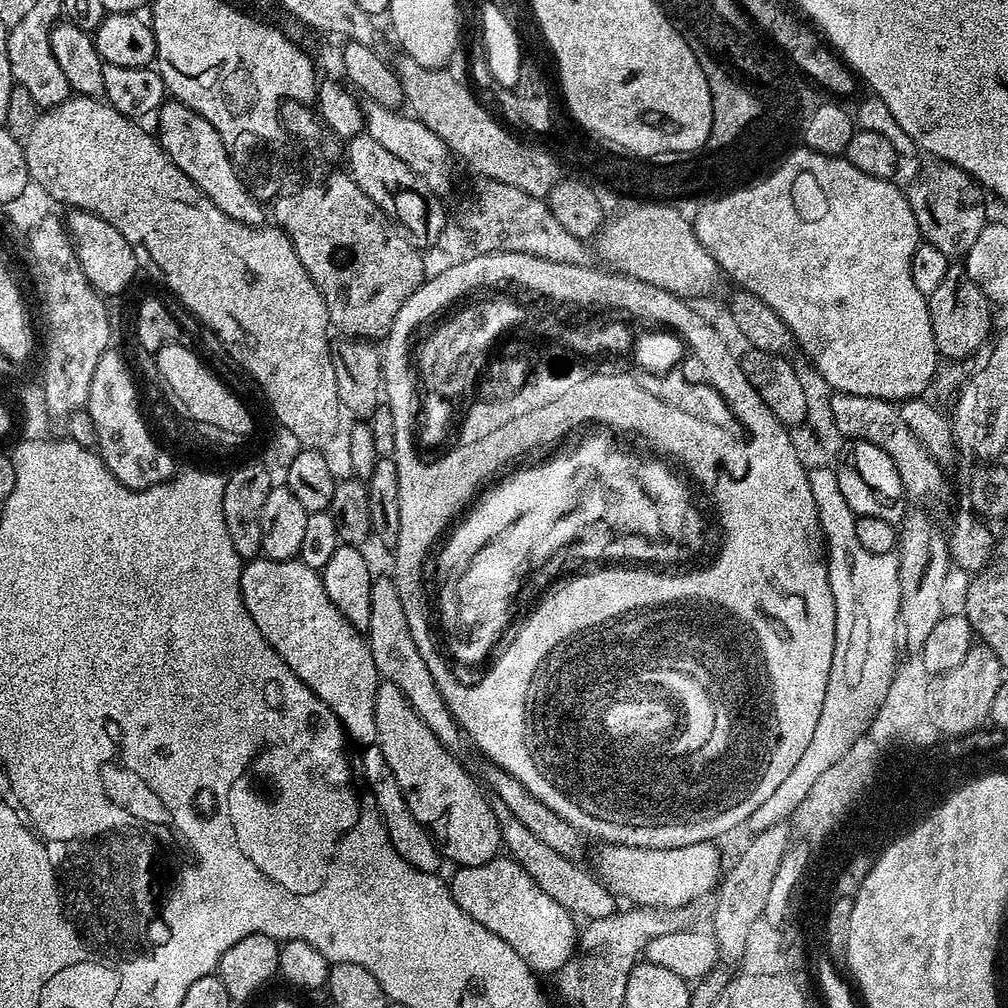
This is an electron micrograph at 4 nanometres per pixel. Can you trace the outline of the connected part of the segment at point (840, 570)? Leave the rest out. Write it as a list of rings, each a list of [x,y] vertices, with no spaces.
[[[831,467],[811,469],[808,481],[810,494],[814,494],[814,506],[818,506],[818,522],[824,531],[830,590],[834,594],[834,658],[830,662],[826,699],[822,702],[822,714],[818,718],[818,727],[814,729],[814,738],[810,738],[802,758],[798,758],[798,766],[794,766],[794,770],[790,770],[786,779],[775,788],[774,794],[750,814],[746,828],[752,834],[770,830],[770,826],[783,824],[793,817],[800,804],[813,795],[811,792],[821,783],[825,769],[849,755],[847,752],[859,742],[860,735],[869,731],[869,724],[886,697],[898,665],[896,640],[898,644],[900,591],[896,553],[870,554],[858,546],[858,538],[854,538],[856,516],[846,498],[842,498],[838,478]]]

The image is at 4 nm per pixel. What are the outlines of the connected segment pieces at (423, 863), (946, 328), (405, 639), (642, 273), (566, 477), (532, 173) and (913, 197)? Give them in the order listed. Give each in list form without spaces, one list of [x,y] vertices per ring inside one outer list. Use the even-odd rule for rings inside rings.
[[[377,743],[367,745],[361,752],[364,753],[358,756],[359,775],[367,791],[372,793],[376,809],[380,811],[380,818],[384,821],[384,829],[394,850],[398,850],[398,854],[402,854],[402,858],[406,858],[410,866],[423,872],[439,873],[440,864],[442,865],[440,845],[433,840],[431,832],[424,827],[424,824],[418,822],[418,818],[414,818],[406,802],[406,794],[402,794],[402,786],[398,786],[398,778],[394,778],[394,770],[390,770],[390,762],[386,762],[386,754],[382,754]]]
[[[949,263],[946,275],[934,294],[927,296],[930,326],[934,330],[934,346],[941,357],[964,360],[984,344],[990,328],[990,305],[986,297],[974,286],[963,263]]]
[[[377,575],[370,586],[370,622],[366,639],[381,681],[398,686],[422,720],[434,730],[438,740],[448,747],[448,751],[464,758],[470,747],[469,741],[460,727],[460,721],[454,718],[450,706],[446,706],[446,698],[442,698],[442,690],[438,690],[438,682],[434,682],[434,674],[430,674],[426,658],[418,654],[418,642],[414,642],[414,634],[410,634],[410,622],[406,622],[406,610],[402,610],[402,598],[391,575]]]
[[[640,202],[632,207],[636,208],[622,213],[617,220],[609,219],[600,229],[594,240],[599,259],[601,256],[605,260],[603,263],[617,273],[633,276],[642,282],[650,282],[650,286],[658,286],[658,290],[666,290],[688,302],[696,302],[699,296],[710,295],[719,286],[720,280],[722,281],[722,273],[714,258],[710,258],[706,246],[698,242],[693,221],[689,217],[687,220],[679,212],[680,208],[671,203]]]
[[[592,436],[589,440],[574,445],[569,452],[564,452],[561,456],[552,456],[549,460],[534,465],[533,468],[524,468],[521,472],[506,477],[504,484],[493,483],[491,485],[493,488],[488,493],[485,491],[475,501],[471,511],[451,529],[452,537],[450,537],[450,532],[447,539],[443,541],[444,549],[441,550],[440,557],[436,560],[436,588],[440,591],[440,624],[444,627],[445,638],[448,639],[447,655],[453,661],[456,659],[460,664],[480,664],[484,659],[487,661],[489,659],[488,651],[496,643],[498,643],[497,645],[501,643],[500,635],[508,627],[511,629],[514,621],[521,615],[520,608],[527,609],[561,573],[568,570],[563,570],[563,568],[568,568],[571,564],[578,563],[579,560],[604,559],[600,561],[647,562],[652,566],[668,566],[664,564],[676,564],[679,560],[688,560],[691,556],[698,555],[700,547],[704,544],[704,516],[696,509],[696,504],[692,501],[687,486],[663,464],[663,462],[665,463],[663,459],[660,460],[639,460],[634,453],[623,452],[614,441],[607,440],[604,436]]]
[[[406,55],[395,61],[396,73],[400,75],[402,90],[411,115],[421,120],[453,154],[465,160],[472,168],[480,171],[481,177],[506,182],[506,186],[518,186],[531,196],[547,197],[562,172],[556,169],[557,157],[543,147],[531,148],[520,140],[515,140],[482,105],[476,101],[477,93],[456,76],[451,76],[444,68],[418,66],[414,58]]]
[[[943,162],[928,163],[932,164],[926,165],[917,174],[916,181],[909,188],[906,188],[910,210],[914,210],[914,222],[918,222],[918,230],[923,243],[942,250],[942,254],[946,254],[950,258],[963,258],[968,255],[970,246],[974,246],[974,241],[978,239],[978,234],[982,234],[985,224],[989,223],[988,208],[984,205],[985,193],[968,173],[963,172],[960,168],[955,168],[953,164]]]

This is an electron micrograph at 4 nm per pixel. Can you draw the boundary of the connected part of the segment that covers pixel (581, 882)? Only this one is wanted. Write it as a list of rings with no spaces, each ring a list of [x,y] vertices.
[[[493,795],[490,803],[492,812],[500,823],[500,838],[506,852],[508,848],[507,855],[517,860],[522,870],[526,870],[526,874],[530,874],[530,878],[534,878],[534,882],[538,882],[538,886],[542,886],[542,890],[554,898],[554,902],[566,906],[566,910],[573,916],[585,921],[606,918],[617,911],[617,897],[587,867],[584,869],[583,863],[566,858],[566,854],[558,854],[558,850],[553,850],[547,842],[542,842],[538,834],[531,832],[519,818],[514,818],[502,798]]]

